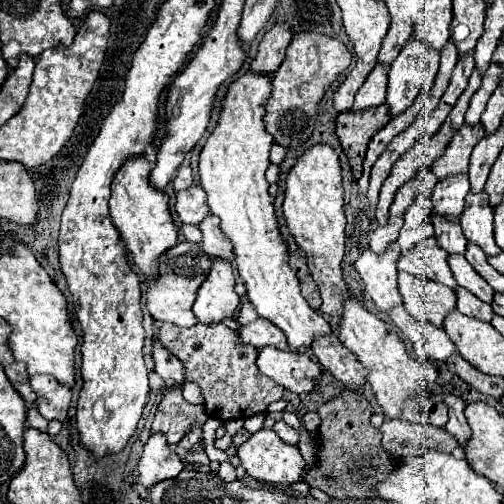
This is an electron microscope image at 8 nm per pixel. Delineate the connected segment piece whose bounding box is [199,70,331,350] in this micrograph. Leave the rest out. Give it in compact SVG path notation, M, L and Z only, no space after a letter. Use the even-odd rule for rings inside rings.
M251 70L245 72L243 76L239 76L229 86L227 96L223 100L221 118L219 118L215 130L211 132L211 136L207 138L207 144L203 146L203 152L199 158L199 178L201 178L203 190L207 192L209 210L221 218L221 230L233 242L235 266L247 286L247 296L249 296L251 304L255 306L255 310L261 318L273 322L287 334L287 344L291 350L301 350L301 348L309 348L315 336L329 334L331 328L325 322L325 318L321 318L321 314L317 310L311 310L311 306L301 296L299 278L289 268L289 246L287 246L287 240L279 232L277 216L273 210L275 200L269 194L269 182L265 178L265 172L271 164L269 150L273 146L273 138L265 130L265 124L263 124L263 114L265 114L263 104L269 100L269 94L271 94L271 78L255 76Z

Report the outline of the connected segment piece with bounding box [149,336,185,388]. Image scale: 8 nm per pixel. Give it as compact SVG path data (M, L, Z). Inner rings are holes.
M151 336L151 352L149 352L151 360L153 360L153 370L163 378L165 386L183 386L185 384L185 366L183 362L173 356L161 342L157 336Z

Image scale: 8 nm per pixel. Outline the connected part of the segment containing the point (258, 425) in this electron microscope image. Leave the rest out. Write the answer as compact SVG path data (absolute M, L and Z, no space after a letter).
M261 412L261 414L255 414L255 416L249 416L249 418L245 418L245 424L243 424L243 428L245 428L247 432L255 434L257 430L261 430L261 428L263 428L265 416L267 416L267 412Z

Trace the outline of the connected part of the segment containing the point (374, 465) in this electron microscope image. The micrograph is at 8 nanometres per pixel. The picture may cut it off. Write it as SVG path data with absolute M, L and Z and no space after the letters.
M345 390L337 398L323 404L317 412L321 416L319 450L321 450L323 456L317 458L315 466L305 474L303 482L307 482L311 488L323 490L327 496L337 498L337 500L347 500L347 498L351 498L351 500L369 500L369 498L377 498L377 494L375 494L377 484L385 482L391 476L391 472L397 468L397 460L381 446L381 430L373 428L369 424L369 416L373 414L373 410L371 410L371 404L367 402L367 398L361 396L361 392Z

